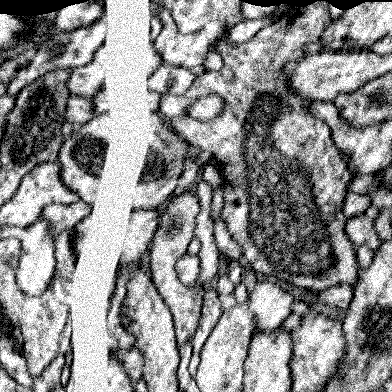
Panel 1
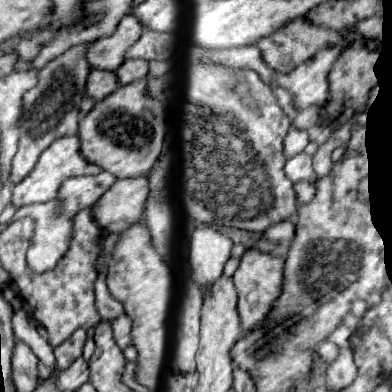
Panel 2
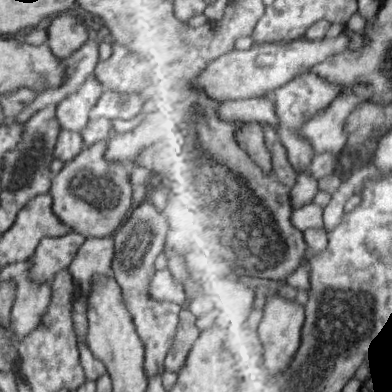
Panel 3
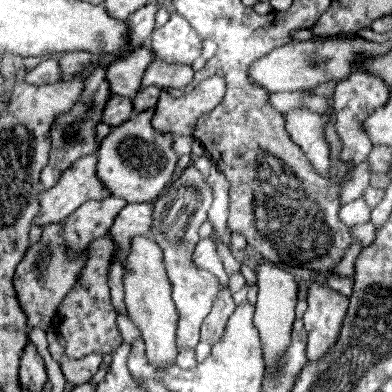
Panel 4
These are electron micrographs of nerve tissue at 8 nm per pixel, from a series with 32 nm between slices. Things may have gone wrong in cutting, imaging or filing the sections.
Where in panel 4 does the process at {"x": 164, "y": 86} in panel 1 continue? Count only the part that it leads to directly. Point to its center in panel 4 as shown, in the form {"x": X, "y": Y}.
{"x": 166, "y": 75}

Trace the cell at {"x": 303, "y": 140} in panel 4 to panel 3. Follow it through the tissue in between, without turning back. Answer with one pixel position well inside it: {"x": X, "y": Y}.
{"x": 250, "y": 135}

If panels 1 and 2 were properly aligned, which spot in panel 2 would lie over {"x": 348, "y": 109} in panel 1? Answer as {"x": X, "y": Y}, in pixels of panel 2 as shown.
{"x": 274, "y": 50}

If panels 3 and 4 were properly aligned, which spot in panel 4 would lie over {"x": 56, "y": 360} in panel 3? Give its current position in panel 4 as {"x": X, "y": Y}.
{"x": 91, "y": 321}

